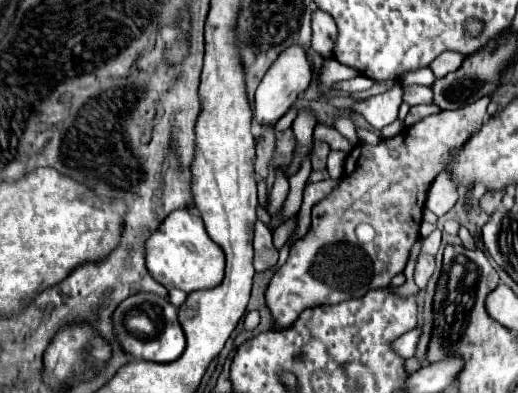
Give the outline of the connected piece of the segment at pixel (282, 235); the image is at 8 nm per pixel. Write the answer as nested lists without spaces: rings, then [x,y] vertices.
[[[291,216],[291,218],[285,220],[281,226],[275,228],[275,232],[273,232],[273,244],[275,244],[277,248],[281,248],[281,246],[289,240],[289,236],[291,236],[293,230],[295,230],[295,224],[297,224],[297,216]]]

